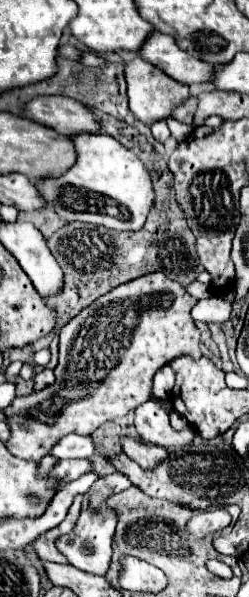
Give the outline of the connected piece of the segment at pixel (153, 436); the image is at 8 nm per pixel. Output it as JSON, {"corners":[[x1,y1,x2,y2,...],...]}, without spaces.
{"corners":[[146,402,136,410,136,418,134,418,134,426,140,434,140,438,148,444,158,444,164,448,170,446,180,446,180,444,190,444,192,438,182,432,176,432,170,426,170,418,168,418,168,410,164,410,164,406,160,402]]}

